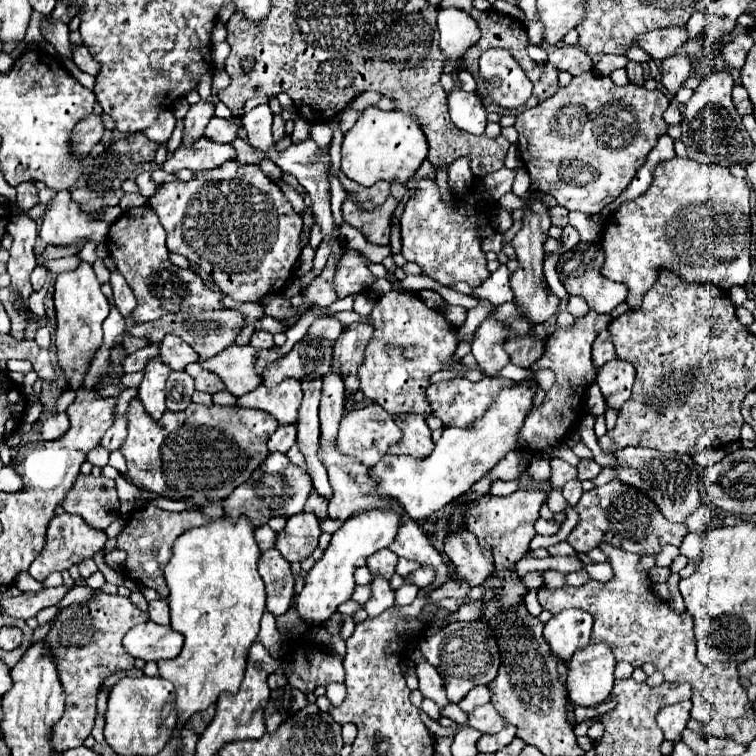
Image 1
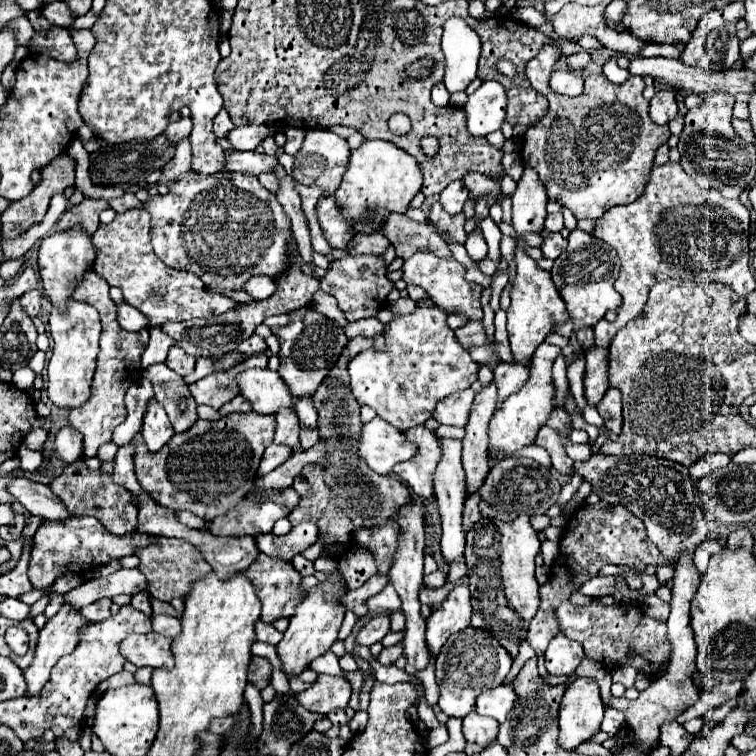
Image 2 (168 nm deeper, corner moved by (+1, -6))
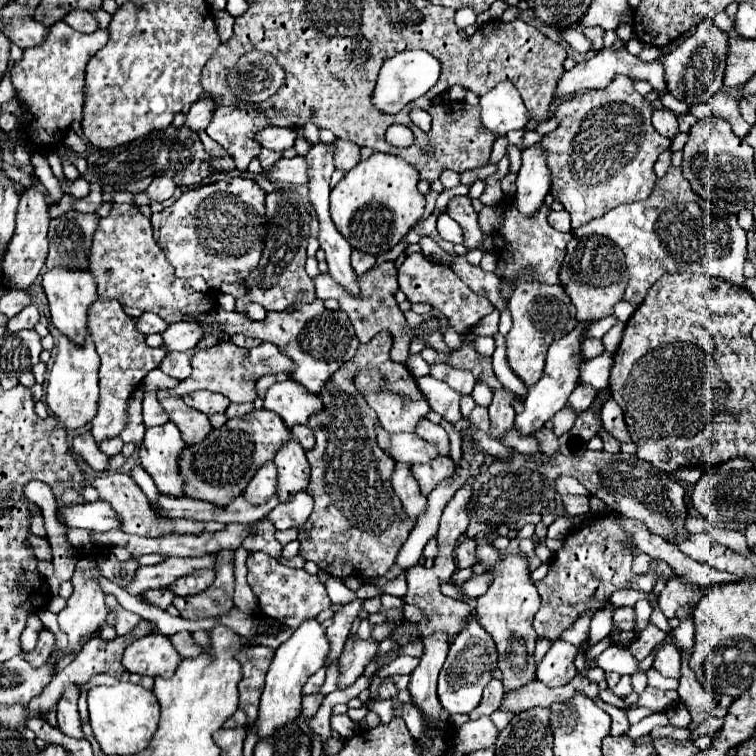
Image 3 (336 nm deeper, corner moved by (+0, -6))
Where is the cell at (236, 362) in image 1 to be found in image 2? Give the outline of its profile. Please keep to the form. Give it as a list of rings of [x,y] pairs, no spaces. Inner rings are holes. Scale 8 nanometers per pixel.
[[[247,369],[237,377],[241,395],[245,395],[257,413],[275,415],[281,407],[293,407],[295,399],[281,381],[271,381],[269,369]]]

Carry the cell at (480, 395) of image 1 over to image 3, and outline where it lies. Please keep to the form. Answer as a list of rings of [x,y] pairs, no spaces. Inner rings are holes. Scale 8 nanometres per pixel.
[[[420,377],[416,379],[420,391],[426,395],[432,411],[442,415],[442,419],[456,423],[462,419],[460,415],[460,393],[448,387],[446,383],[434,379],[434,377]]]

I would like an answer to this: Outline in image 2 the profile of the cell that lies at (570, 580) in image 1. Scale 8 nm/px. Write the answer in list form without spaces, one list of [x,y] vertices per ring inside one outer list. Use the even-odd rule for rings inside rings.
[[[595,577],[589,583],[585,583],[579,591],[589,597],[603,597],[603,595],[615,593],[615,587],[617,587],[615,577]]]

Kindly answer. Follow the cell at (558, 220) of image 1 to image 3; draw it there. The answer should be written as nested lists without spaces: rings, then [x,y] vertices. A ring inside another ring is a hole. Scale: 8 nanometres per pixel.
[[[550,211],[548,223],[550,223],[556,231],[564,231],[564,233],[572,231],[572,227],[570,227],[570,215],[568,215],[566,211]]]

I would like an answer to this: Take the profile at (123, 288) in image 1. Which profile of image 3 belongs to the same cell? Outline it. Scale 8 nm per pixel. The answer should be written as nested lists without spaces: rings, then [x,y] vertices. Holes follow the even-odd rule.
[[[142,313],[136,319],[136,329],[142,331],[144,335],[148,333],[162,333],[168,327],[166,321],[162,321],[162,317],[158,317],[156,313]]]

